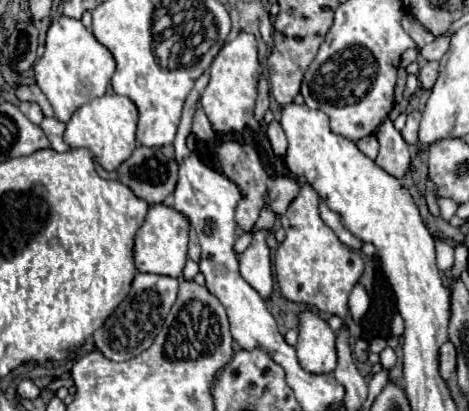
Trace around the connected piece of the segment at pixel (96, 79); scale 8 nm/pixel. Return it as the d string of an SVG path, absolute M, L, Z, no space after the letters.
M61 16L49 26L45 54L35 62L33 70L37 86L55 110L55 118L59 122L67 122L71 114L81 108L81 104L107 92L115 72L115 60L113 54L103 44L99 44L97 38L81 24L81 20Z

